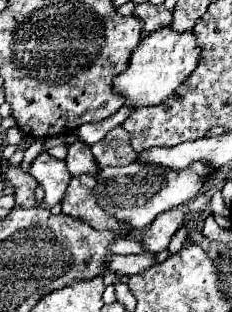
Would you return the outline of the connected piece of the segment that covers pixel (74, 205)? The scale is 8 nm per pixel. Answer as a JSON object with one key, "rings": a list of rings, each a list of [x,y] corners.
{"rings":[[[83,174],[79,178],[71,178],[69,186],[67,186],[67,194],[61,200],[61,208],[63,214],[75,216],[85,220],[87,224],[91,224],[95,230],[115,230],[115,232],[123,232],[129,234],[133,228],[129,224],[117,222],[113,216],[105,214],[95,200],[93,188],[95,188],[95,176]]]}

